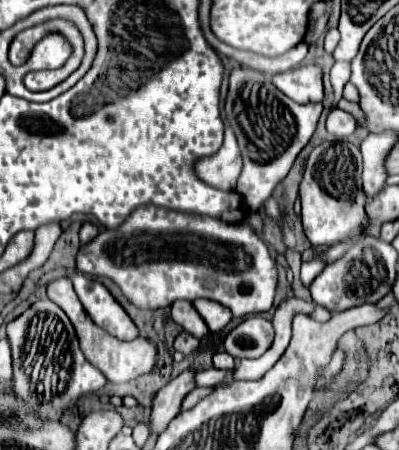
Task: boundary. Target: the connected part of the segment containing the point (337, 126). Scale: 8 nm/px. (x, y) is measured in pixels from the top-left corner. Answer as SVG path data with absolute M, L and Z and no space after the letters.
M333 108L329 118L327 118L327 130L329 134L337 136L337 138L345 138L351 136L357 128L357 122L353 116L349 116L349 112L343 112L341 108Z

